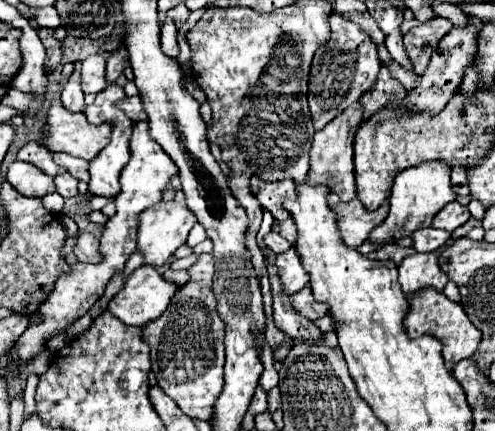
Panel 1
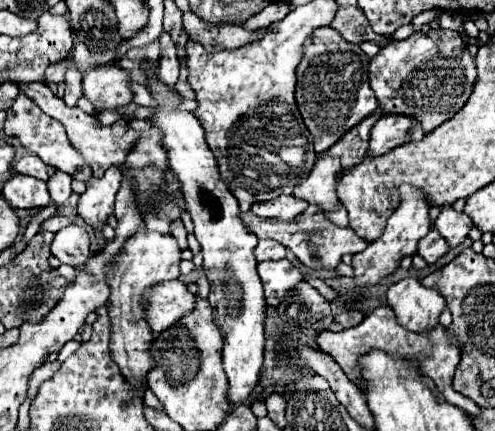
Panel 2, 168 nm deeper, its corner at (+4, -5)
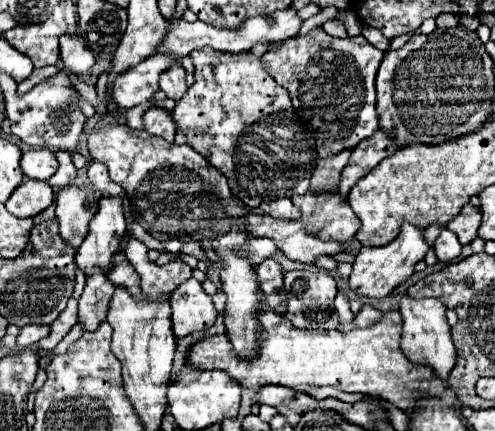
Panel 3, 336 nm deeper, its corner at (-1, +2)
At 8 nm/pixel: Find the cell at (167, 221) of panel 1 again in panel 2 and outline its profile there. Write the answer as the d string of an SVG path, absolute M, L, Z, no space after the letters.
M141 227L135 235L131 235L119 253L119 259L111 263L113 279L111 279L111 299L107 301L109 317L111 317L111 351L115 363L121 367L121 373L129 383L145 381L145 373L153 367L153 359L147 353L153 333L143 323L143 287L149 287L151 283L161 283L169 279L177 279L181 275L179 271L181 263L181 249L173 235L163 235L159 231L149 231L147 227Z

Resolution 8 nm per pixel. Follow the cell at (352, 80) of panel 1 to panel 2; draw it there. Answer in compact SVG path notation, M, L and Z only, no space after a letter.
M319 27L315 35L307 41L307 51L297 71L297 89L295 99L299 113L313 135L315 151L327 151L337 139L341 139L347 127L365 119L375 111L377 97L369 87L369 57L361 51L359 45L347 43L339 31L333 27Z

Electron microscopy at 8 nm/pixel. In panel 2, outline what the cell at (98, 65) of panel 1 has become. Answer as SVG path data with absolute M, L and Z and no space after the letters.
M99 65L83 77L83 97L87 97L97 111L117 109L131 103L129 75L115 65Z

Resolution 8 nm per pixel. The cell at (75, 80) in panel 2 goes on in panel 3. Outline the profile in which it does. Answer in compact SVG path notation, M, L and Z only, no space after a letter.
M78 34L60 36L60 58L66 62L70 70L76 70L76 72L86 72L96 62L94 54L86 48L84 40Z

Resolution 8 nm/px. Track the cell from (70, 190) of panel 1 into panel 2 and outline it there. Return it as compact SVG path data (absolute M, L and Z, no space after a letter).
M55 171L55 175L47 181L47 189L55 203L65 203L71 197L71 175L63 171Z

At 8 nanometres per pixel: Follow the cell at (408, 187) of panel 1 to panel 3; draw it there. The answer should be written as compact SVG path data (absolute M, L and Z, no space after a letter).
M408 222L402 224L402 232L398 238L386 246L380 248L362 248L352 264L352 274L350 274L350 288L354 290L356 296L366 296L366 298L384 298L388 296L394 288L404 284L412 274L414 266L424 260L428 252L428 244L424 240L424 232Z

